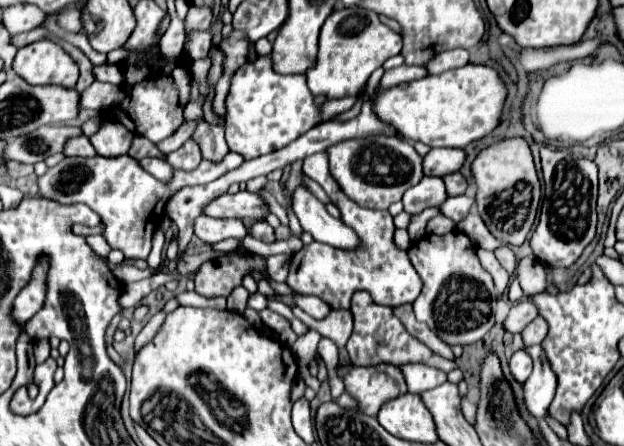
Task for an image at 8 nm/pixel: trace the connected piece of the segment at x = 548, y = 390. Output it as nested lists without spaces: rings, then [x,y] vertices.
[[[530,346],[526,348],[526,352],[534,360],[534,370],[530,378],[524,382],[524,400],[526,400],[528,410],[536,418],[542,418],[548,412],[558,380],[556,380],[554,370],[548,364],[548,356],[542,346]]]

